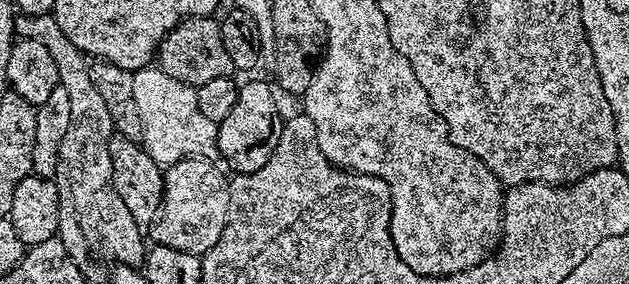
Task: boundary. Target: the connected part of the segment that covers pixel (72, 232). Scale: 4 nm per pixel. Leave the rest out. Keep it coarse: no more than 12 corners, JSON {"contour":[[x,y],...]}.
{"contour":[[25,16],[71,100],[55,179],[60,237],[134,268],[142,227],[115,192],[115,123],[52,16]]}

